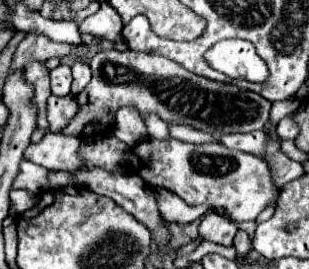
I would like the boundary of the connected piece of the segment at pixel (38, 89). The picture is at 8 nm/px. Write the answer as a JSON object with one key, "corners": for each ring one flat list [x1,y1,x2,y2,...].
{"corners":[[29,62,25,66,23,74,25,74,25,80,35,86,35,98,33,98,33,102,39,108,37,126,41,126,41,128,45,128,45,132,49,132,47,130,47,120,45,120,45,100,49,98,51,90,49,90,49,72,45,68,45,62]]}

